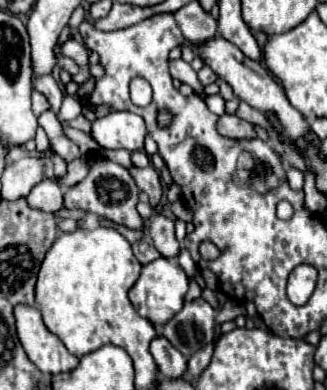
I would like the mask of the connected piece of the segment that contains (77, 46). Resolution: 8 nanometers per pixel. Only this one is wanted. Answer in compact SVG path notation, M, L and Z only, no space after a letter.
M68 38L66 42L62 42L62 46L60 46L60 56L68 56L68 58L72 58L78 66L80 66L80 72L76 74L76 76L72 76L72 80L74 82L78 82L78 84L82 84L84 80L88 80L88 50L86 50L86 46L84 44L80 44L78 40L74 40L74 38Z

